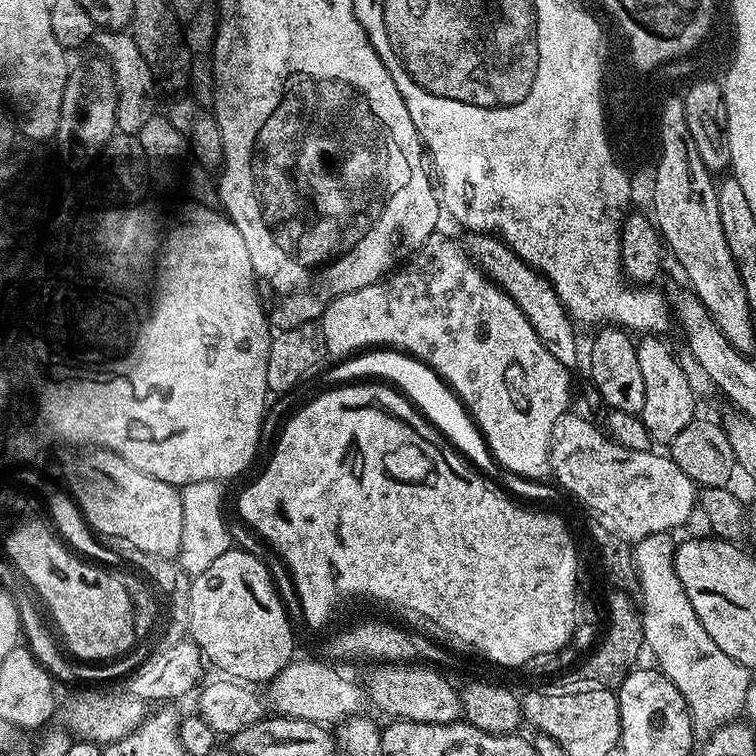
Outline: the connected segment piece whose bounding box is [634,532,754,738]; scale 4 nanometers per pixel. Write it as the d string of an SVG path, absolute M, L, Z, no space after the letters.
M659 532L635 541L638 600L642 605L640 621L647 651L656 655L655 663L660 671L678 686L678 694L686 698L697 737L707 738L743 713L744 699L754 676L715 644L714 638L706 634L706 626L702 626L698 614L694 614L686 590L682 590L682 582L678 582L674 566L677 541L672 538L672 532Z

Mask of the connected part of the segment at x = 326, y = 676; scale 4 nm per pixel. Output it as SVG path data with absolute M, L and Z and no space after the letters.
M320 658L316 660L293 659L292 663L286 665L273 680L267 681L267 707L277 716L302 718L325 726L347 720L350 716L361 715L366 708L365 689L357 681L356 685L354 681L347 680L339 670L341 670L339 667Z

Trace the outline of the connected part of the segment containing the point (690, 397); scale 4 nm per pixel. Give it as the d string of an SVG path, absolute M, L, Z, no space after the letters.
M644 334L636 340L638 367L642 373L642 387L646 390L646 402L642 402L642 410L638 414L653 441L671 442L681 430L686 430L692 420L697 419L696 404L698 398L694 390L690 390L690 378L680 365L680 357L670 345L659 335Z

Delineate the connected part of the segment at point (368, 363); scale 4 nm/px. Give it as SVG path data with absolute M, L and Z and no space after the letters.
M364 350L351 358L345 359L333 370L333 381L360 382L365 378L379 378L384 382L391 382L403 395L407 396L421 412L424 413L429 424L481 473L488 474L494 468L492 453L488 444L480 434L467 408L460 402L460 397L428 367L427 364L399 351L399 350Z

